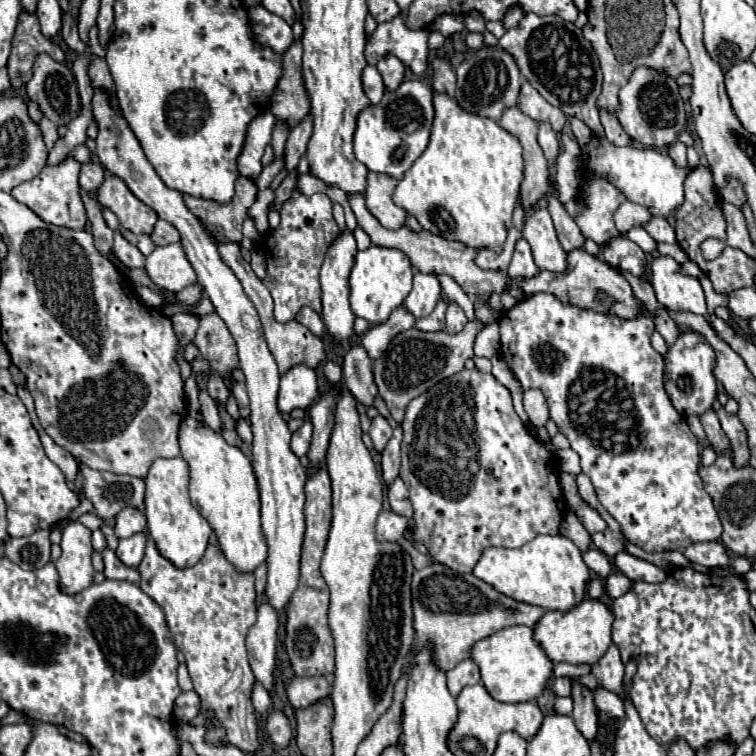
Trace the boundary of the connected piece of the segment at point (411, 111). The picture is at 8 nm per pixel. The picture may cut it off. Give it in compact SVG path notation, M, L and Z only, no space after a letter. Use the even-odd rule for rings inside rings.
M432 76L404 80L396 90L386 90L380 104L366 106L356 118L354 156L372 172L384 172L400 180L412 162L424 152L434 120Z

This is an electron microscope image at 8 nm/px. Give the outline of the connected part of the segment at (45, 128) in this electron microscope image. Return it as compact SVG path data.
M46 116L40 120L40 128L44 134L44 142L48 148L52 148L52 144L58 140L58 132L56 132L56 124L52 124L52 120L48 120Z

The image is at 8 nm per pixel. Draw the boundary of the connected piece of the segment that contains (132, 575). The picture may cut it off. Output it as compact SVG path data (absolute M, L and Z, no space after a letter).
M106 548L102 552L102 558L104 558L104 574L106 578L110 580L126 580L126 582L132 582L132 584L138 584L140 582L140 574L136 568L128 568L126 564L120 564L120 560L116 558L116 554Z

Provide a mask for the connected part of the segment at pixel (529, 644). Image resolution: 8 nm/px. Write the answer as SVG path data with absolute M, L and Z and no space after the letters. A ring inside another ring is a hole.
M510 626L480 640L472 648L472 660L480 666L482 684L490 696L500 702L536 700L542 694L544 686L554 680L554 662L534 640L534 630L528 626Z

